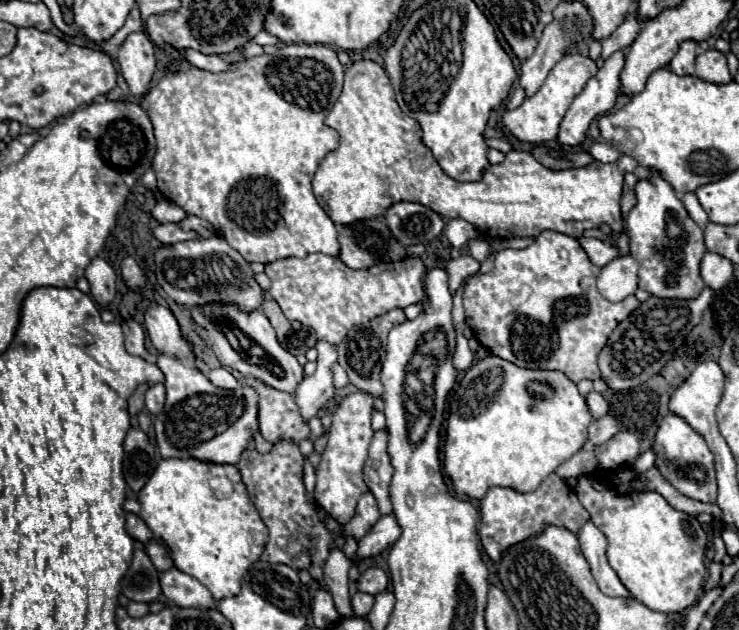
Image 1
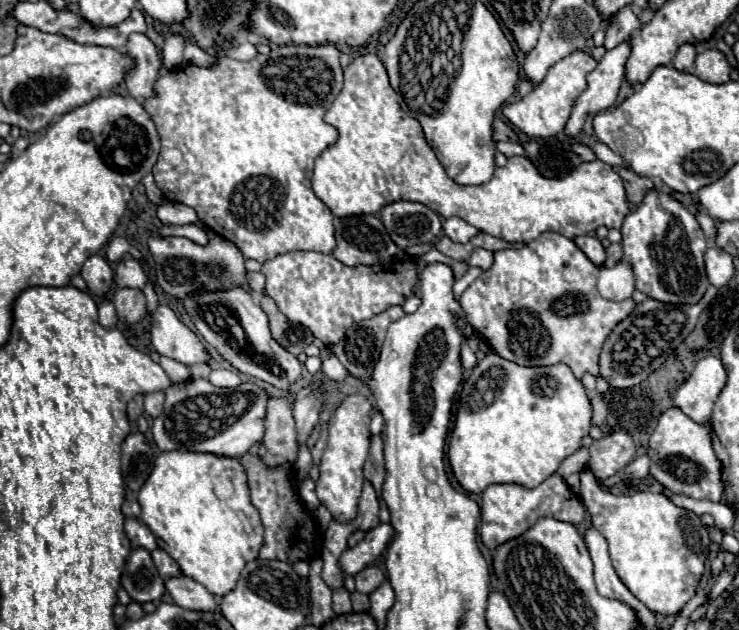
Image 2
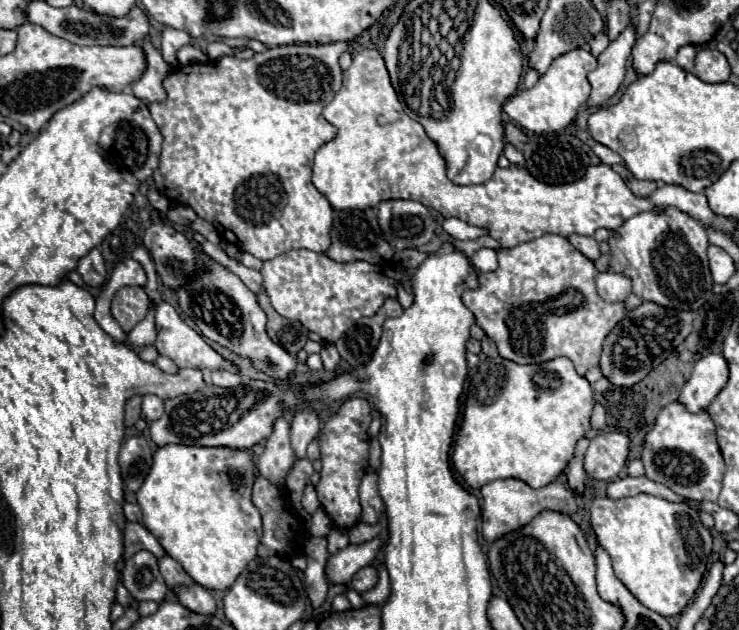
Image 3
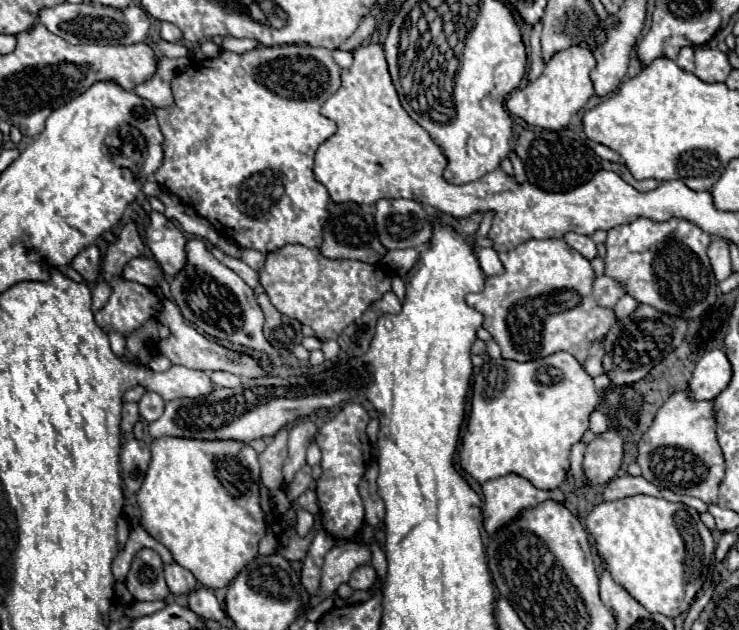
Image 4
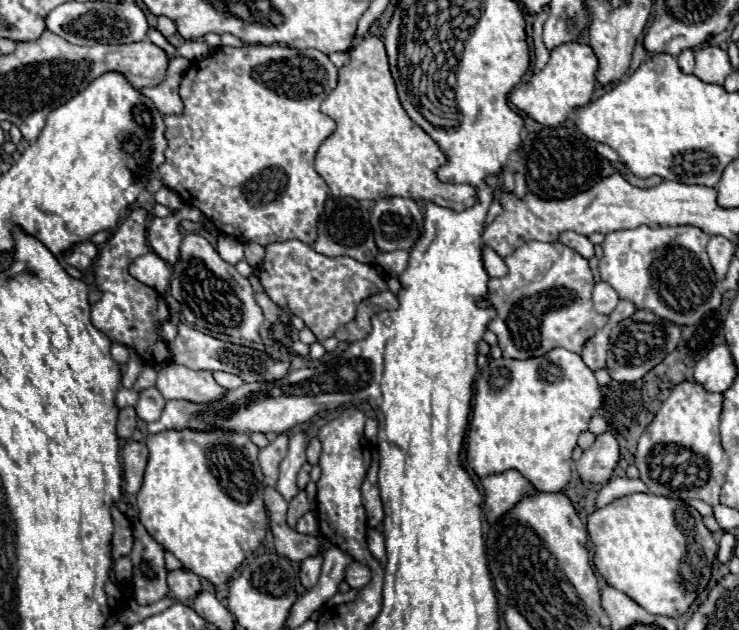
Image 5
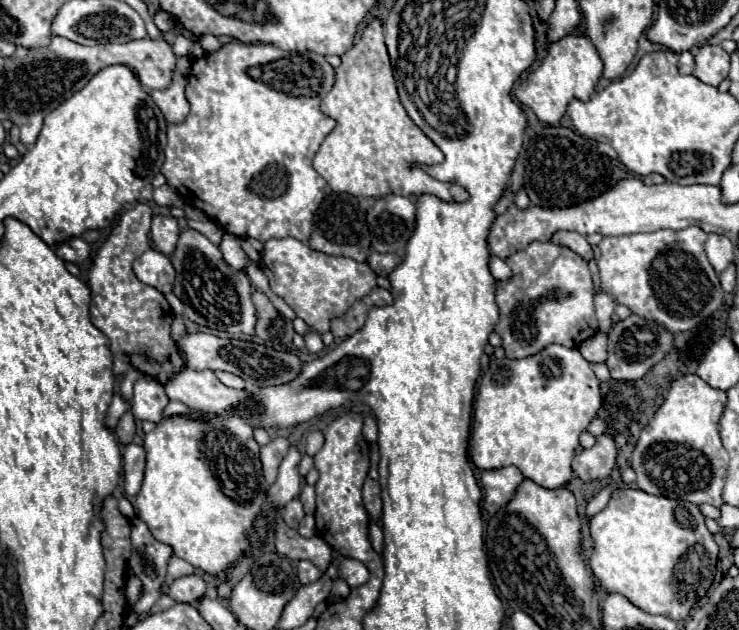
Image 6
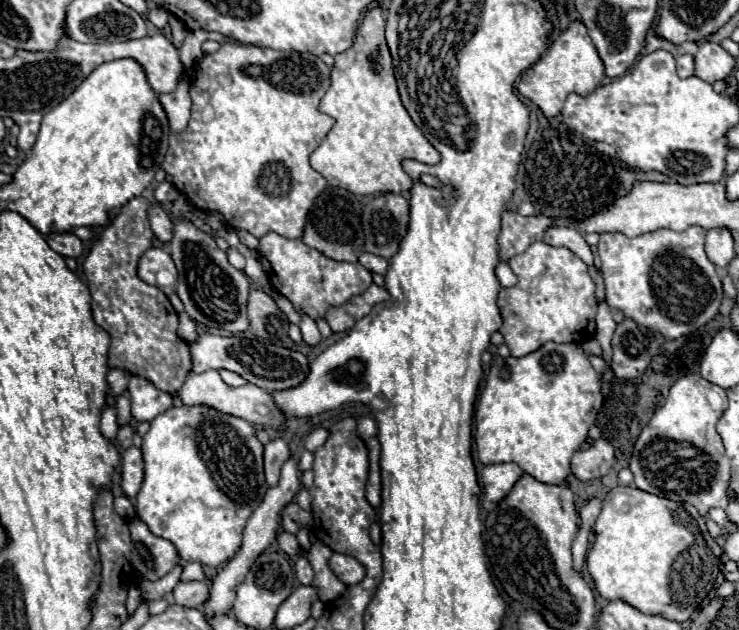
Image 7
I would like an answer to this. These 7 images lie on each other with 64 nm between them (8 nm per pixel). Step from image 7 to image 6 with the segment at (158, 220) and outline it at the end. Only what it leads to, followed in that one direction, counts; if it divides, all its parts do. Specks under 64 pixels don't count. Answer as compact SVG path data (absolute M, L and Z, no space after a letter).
M154 216L150 234L152 234L152 242L156 250L160 250L166 256L172 256L180 236L178 220L172 216Z

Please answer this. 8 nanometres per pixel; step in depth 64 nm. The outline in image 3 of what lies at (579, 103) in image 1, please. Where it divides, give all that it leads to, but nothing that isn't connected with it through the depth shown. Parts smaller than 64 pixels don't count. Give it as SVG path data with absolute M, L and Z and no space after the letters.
M634 26L626 28L600 56L598 56L598 68L588 74L588 82L592 86L592 92L586 100L586 106L602 106L606 104L620 88L626 64L630 58L634 46Z

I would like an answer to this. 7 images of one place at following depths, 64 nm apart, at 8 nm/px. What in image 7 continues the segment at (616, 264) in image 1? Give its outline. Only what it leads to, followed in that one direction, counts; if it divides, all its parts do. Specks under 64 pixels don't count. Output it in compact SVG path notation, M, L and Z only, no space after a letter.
M606 300L598 302L598 314L596 314L596 340L604 348L604 360L610 360L610 338L616 328L616 322L612 320L612 308L608 306Z

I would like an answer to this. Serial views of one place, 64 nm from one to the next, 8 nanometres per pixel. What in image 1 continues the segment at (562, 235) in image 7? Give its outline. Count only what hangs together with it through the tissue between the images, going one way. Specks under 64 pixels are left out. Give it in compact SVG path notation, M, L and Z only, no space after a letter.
M580 238L578 240L582 244L582 248L586 250L588 258L598 266L606 266L610 260L614 260L618 256L618 248L614 244L608 244L608 242L602 242L598 238Z

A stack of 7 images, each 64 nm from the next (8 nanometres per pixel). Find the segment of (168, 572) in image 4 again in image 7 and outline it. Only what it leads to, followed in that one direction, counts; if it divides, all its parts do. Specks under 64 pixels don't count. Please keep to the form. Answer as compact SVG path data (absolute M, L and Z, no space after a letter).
M180 580L174 590L172 590L172 596L174 596L174 602L180 604L180 606L192 606L192 608L200 608L206 600L208 600L208 586L206 582L196 582L196 580L190 580L190 582L184 582Z

